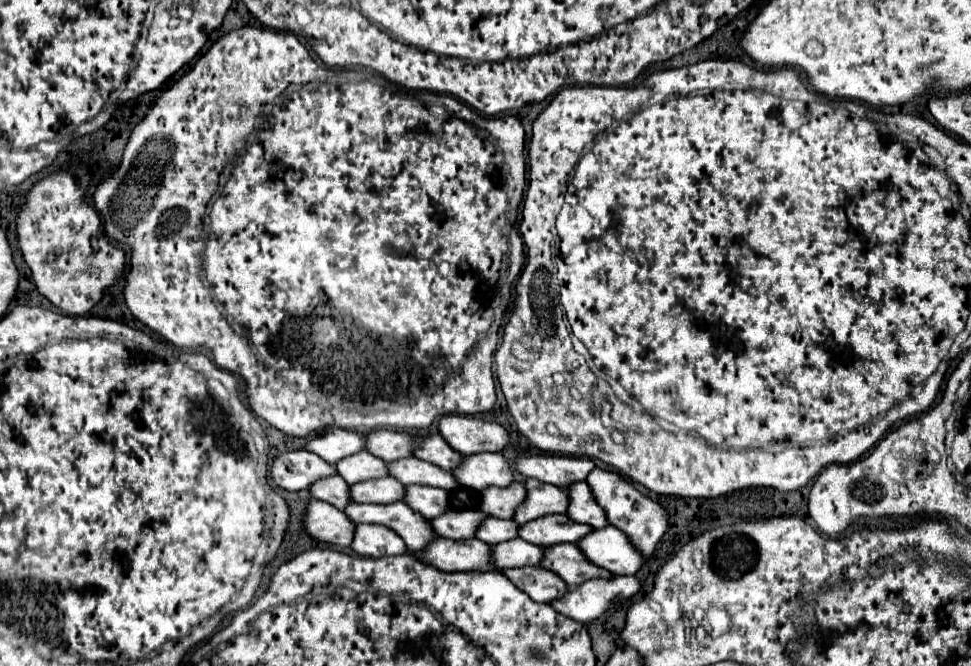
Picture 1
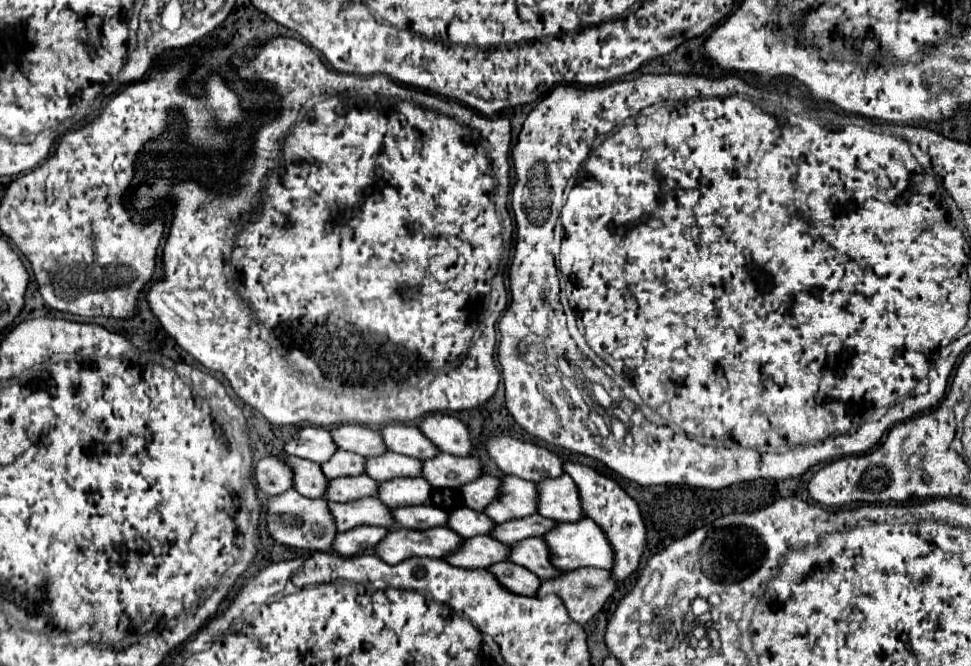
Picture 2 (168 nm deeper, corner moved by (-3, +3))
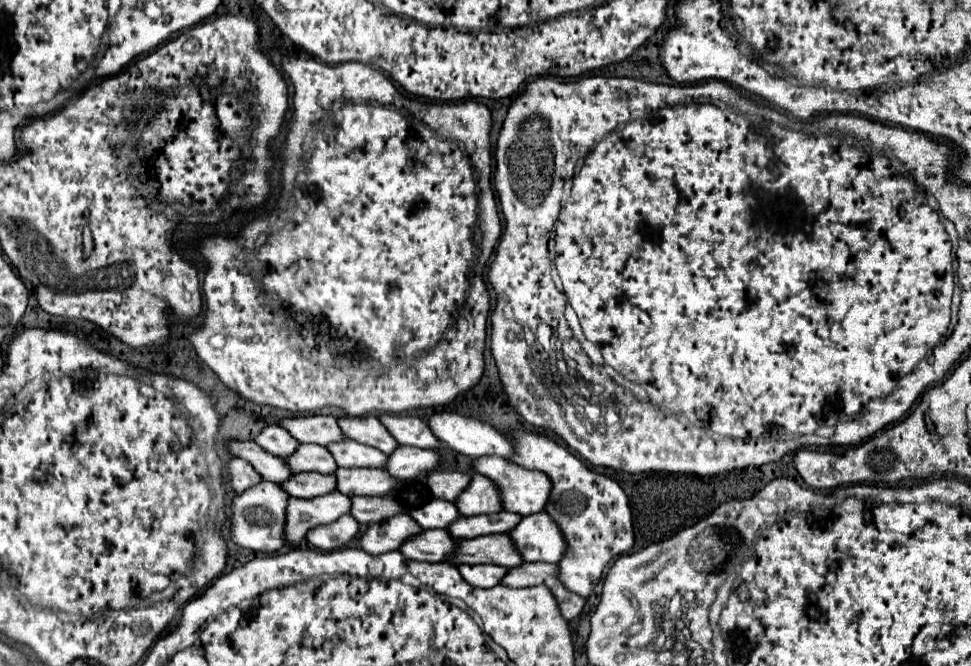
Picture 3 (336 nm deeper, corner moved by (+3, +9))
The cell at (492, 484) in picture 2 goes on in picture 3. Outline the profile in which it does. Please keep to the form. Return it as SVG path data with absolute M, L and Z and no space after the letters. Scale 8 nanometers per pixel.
M434 471L428 473L428 489L434 499L454 501L460 491L468 487L470 477L460 471Z

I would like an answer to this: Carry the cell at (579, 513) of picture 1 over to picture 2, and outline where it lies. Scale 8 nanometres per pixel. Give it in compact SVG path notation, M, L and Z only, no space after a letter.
M562 475L558 479L546 479L538 483L538 513L542 517L550 517L558 523L576 523L584 519L582 503L578 497L578 487L570 475Z

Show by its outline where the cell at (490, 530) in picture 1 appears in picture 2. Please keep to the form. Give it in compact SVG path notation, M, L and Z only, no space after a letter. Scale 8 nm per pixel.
M462 507L450 513L448 527L458 531L458 535L462 535L464 539L472 539L476 535L490 535L496 523L486 513Z

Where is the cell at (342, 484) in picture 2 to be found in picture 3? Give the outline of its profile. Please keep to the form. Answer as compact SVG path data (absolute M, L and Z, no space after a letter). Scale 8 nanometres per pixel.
M296 473L288 481L278 483L280 489L284 489L290 497L300 497L300 499L312 499L324 493L334 491L336 477L332 475L320 475L320 473Z

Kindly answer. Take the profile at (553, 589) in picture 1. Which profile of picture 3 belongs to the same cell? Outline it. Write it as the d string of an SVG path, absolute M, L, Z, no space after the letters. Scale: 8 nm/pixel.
M458 565L458 571L472 587L494 587L506 573L506 569L498 565Z

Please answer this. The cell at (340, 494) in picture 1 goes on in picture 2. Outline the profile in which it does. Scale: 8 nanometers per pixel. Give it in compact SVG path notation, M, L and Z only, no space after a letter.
M282 453L282 457L294 467L294 489L310 499L324 499L328 491L328 477L322 473L322 467L314 461L290 457Z

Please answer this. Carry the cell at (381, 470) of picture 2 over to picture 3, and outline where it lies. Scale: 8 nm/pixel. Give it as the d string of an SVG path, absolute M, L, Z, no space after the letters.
M348 439L330 443L326 445L326 449L332 453L338 467L382 467L388 459L388 455L384 453Z

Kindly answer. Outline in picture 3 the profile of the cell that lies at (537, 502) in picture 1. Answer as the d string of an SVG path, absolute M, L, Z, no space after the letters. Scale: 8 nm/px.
M472 475L468 487L456 497L456 509L460 515L488 515L502 511L500 493L496 493L496 485L488 481L488 477Z

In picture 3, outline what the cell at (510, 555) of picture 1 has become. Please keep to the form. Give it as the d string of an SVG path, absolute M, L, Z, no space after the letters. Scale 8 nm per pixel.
M428 529L420 531L416 537L406 539L400 545L400 553L410 559L410 561L428 561L428 563L438 563L448 553L456 547L458 541L448 537L446 531L442 529Z

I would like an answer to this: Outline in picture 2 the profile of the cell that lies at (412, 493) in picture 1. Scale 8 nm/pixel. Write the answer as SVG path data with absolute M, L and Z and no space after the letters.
M402 477L380 483L378 497L390 507L408 507L408 505L424 505L430 501L432 485L422 477Z

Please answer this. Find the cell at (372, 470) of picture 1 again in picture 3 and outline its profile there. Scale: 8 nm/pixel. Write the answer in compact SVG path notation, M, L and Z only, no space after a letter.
M300 445L296 453L284 457L284 463L292 473L302 471L318 471L318 473L332 473L336 471L336 463L332 461L332 455L322 445Z

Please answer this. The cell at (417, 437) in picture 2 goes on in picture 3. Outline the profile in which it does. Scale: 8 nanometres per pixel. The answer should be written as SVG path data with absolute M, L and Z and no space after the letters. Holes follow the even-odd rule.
M374 415L336 417L336 421L338 421L338 427L342 429L344 437L348 437L352 441L358 441L362 445L378 443L372 447L380 449L386 455L392 453L392 449L396 449L396 441L392 441L392 437L388 437L388 429L384 429ZM380 443L384 443L384 445L380 445Z

